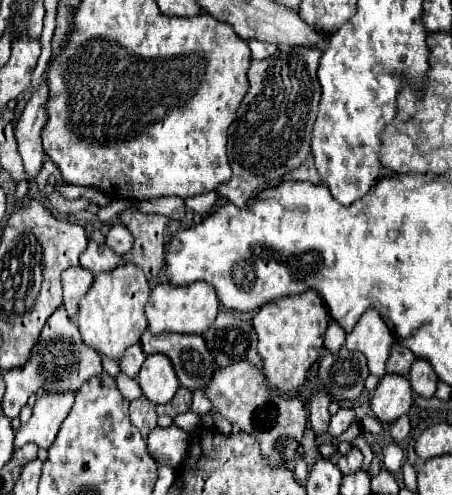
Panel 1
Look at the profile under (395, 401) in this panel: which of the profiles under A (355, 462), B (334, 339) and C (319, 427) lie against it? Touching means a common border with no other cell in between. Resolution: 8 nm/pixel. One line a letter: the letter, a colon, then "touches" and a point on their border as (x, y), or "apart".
A: apart
B: apart
C: apart

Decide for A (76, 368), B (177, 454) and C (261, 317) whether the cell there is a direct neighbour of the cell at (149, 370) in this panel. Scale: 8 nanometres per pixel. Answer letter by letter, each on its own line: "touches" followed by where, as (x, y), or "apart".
A: apart
B: apart
C: apart

